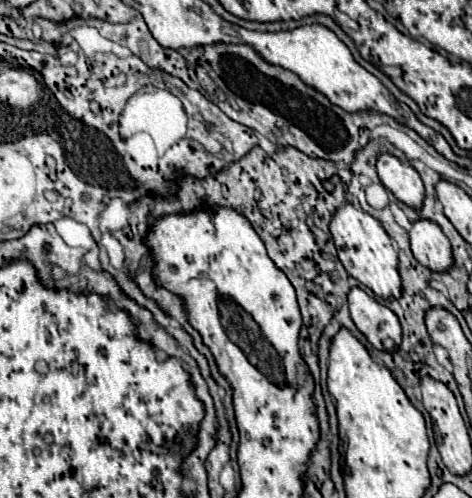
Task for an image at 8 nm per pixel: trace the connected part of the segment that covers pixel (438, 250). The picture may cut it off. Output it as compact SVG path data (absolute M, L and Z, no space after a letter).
M418 220L412 224L410 246L414 258L432 272L446 272L454 262L448 238L442 234L440 226L430 220Z

